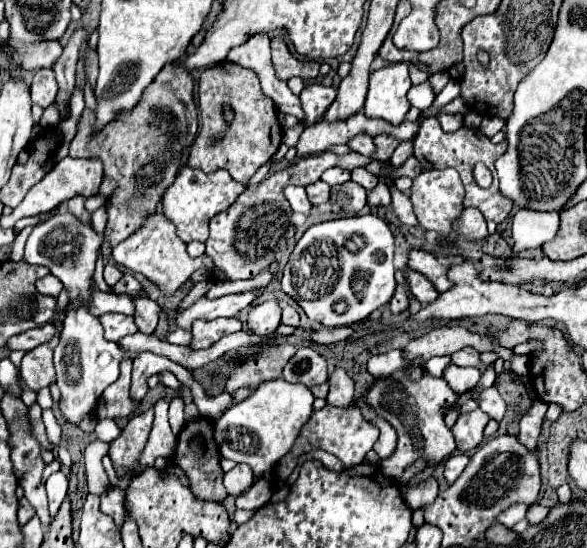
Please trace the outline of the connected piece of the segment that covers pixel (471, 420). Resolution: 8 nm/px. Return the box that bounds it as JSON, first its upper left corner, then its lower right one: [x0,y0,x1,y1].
[453,410,489,450]

